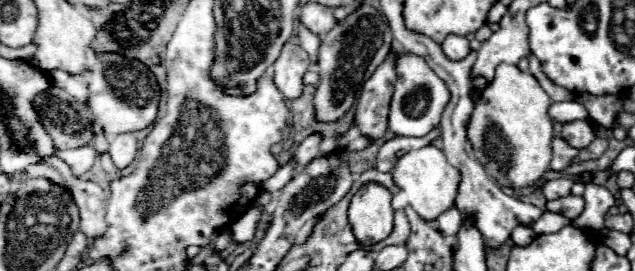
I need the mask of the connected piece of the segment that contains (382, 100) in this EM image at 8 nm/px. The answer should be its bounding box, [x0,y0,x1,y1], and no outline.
[354,60,396,140]

